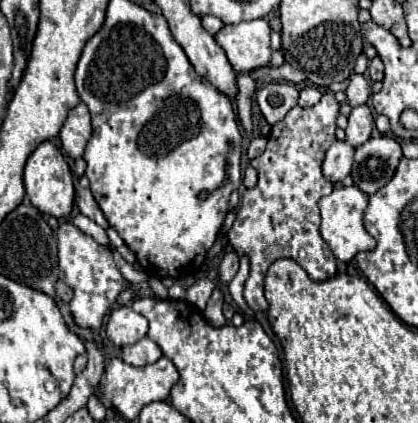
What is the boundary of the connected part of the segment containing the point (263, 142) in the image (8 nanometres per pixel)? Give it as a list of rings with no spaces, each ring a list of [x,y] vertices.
[[[259,136],[256,139],[252,140],[252,143],[247,151],[250,160],[261,155],[264,152],[266,145],[267,145],[267,139],[263,136]]]

